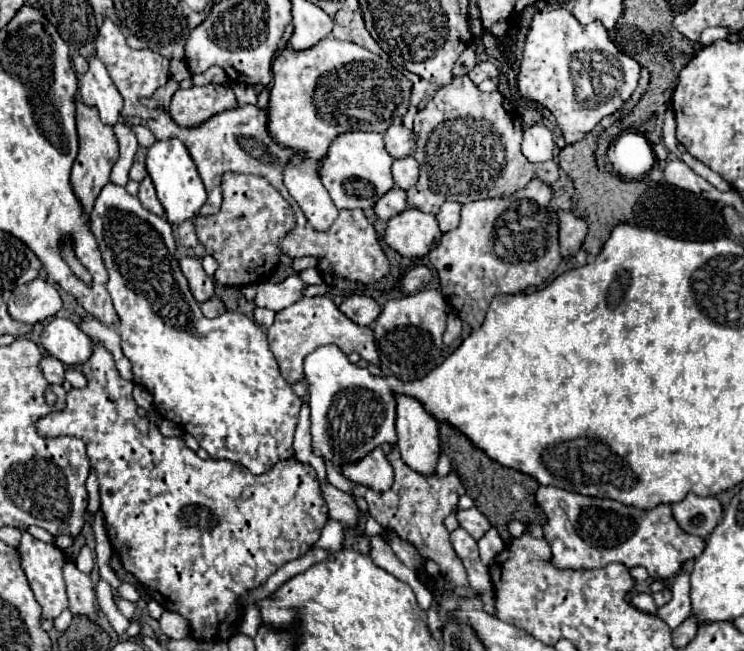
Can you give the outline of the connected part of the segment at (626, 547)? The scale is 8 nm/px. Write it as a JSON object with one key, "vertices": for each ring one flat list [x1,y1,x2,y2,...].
{"vertices":[[540,487,536,491,536,501,548,517,544,525,544,535,552,547,552,563,560,569,598,569,608,563,622,563,626,567,644,567,652,579,668,581,682,571,682,565,688,559,696,559,704,551,704,539,698,535,690,535,680,529,676,523,670,505,658,505,654,509,636,509,622,505,612,499,600,497,584,497,576,493,568,493,558,487]]}

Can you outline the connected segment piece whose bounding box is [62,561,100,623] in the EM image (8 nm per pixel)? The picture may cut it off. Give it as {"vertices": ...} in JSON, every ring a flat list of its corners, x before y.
{"vertices":[[70,561,64,563,62,567,64,581,66,581,66,593,70,601,70,611,74,615,86,615,88,619,94,619,94,623,100,621,98,617,98,607,96,607,96,597,94,597,94,585,90,577]]}

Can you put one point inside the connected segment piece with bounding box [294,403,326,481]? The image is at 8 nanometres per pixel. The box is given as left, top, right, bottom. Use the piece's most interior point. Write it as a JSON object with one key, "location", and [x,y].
{"location":[302,439]}

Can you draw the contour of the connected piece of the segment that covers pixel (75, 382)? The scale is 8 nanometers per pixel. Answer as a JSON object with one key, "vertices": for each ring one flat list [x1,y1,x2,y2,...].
{"vertices":[[66,369,66,381,70,381,70,385,78,387,78,389,86,387,86,383,88,383,86,377,80,371,76,371,76,369]]}

